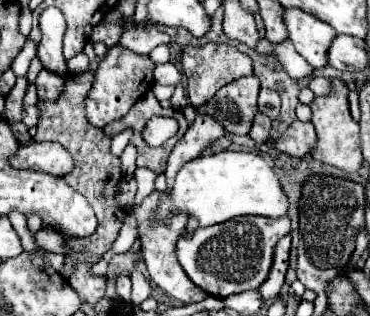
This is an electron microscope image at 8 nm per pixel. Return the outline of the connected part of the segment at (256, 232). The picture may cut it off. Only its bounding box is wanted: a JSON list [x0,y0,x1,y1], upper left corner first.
[176,217,290,297]

